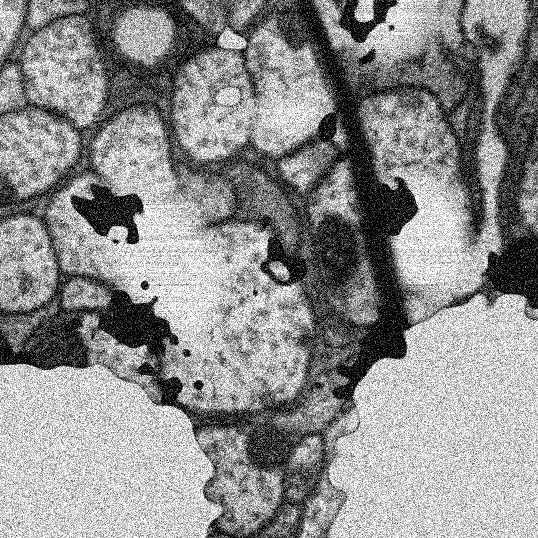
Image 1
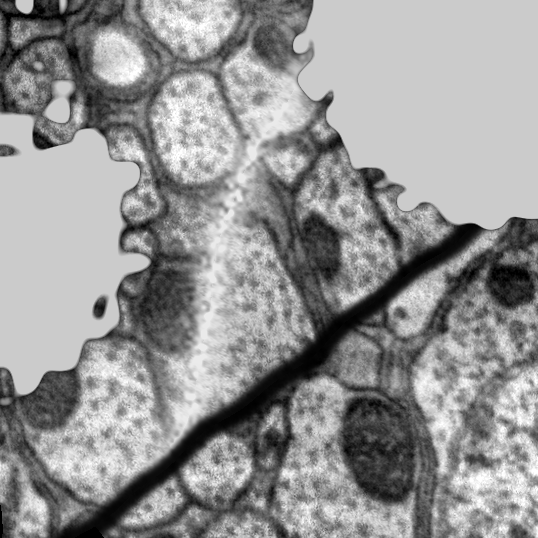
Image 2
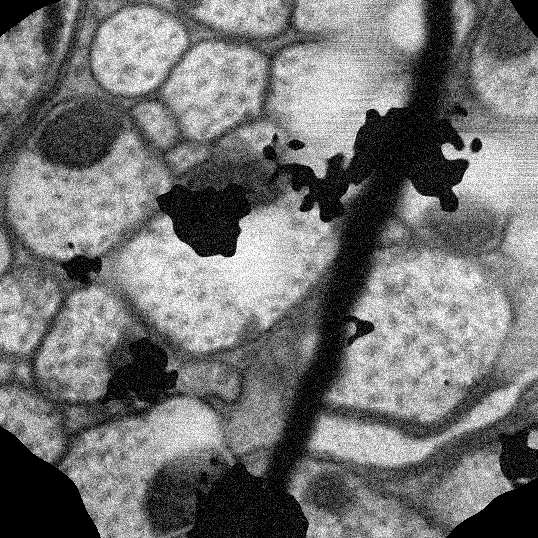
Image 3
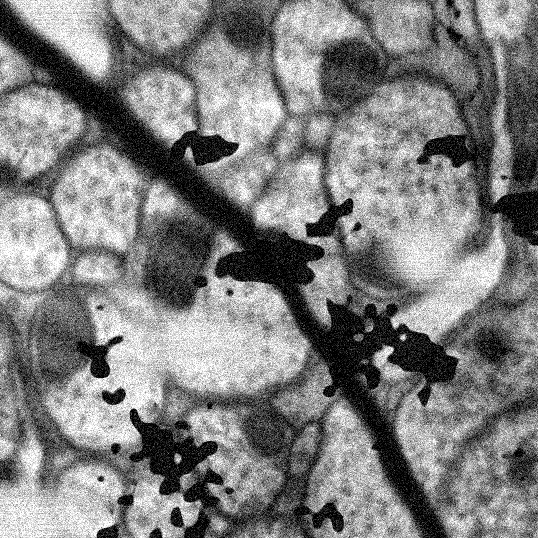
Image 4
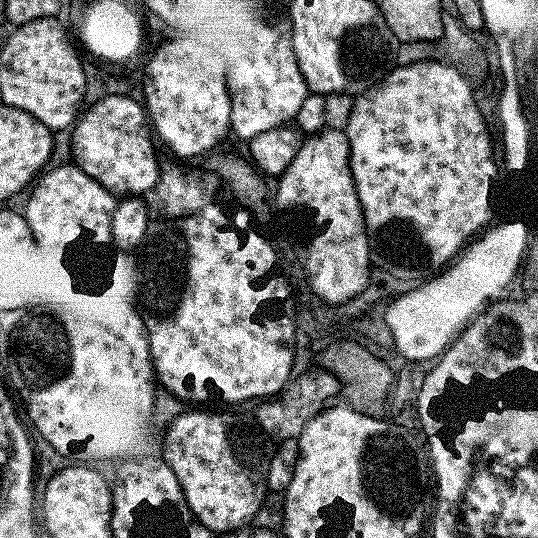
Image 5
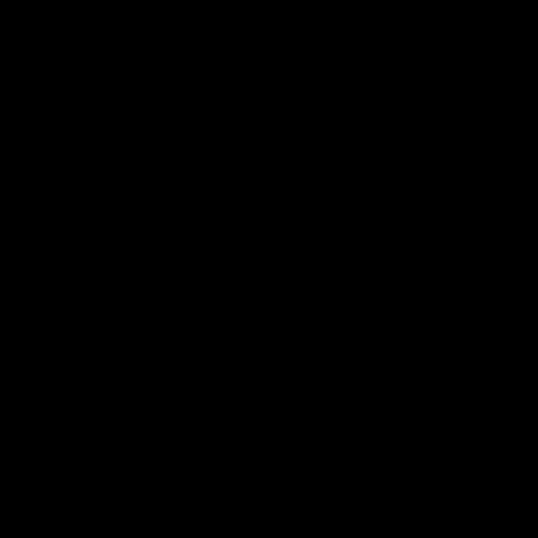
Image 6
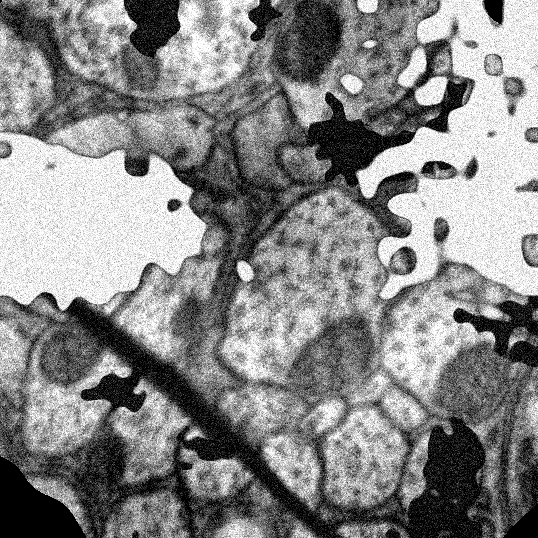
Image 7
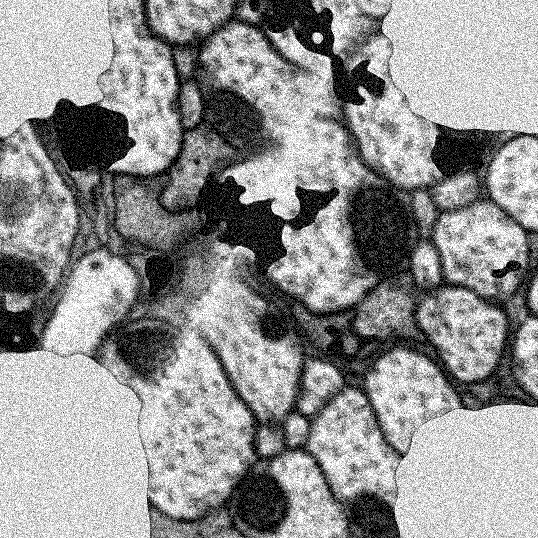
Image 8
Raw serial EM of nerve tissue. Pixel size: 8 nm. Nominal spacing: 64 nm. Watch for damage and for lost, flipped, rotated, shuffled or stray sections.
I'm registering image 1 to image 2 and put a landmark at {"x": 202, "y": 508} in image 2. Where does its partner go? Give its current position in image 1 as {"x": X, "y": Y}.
{"x": 226, "y": 535}

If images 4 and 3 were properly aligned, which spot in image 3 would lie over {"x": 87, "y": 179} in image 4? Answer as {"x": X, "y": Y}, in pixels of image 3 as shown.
{"x": 231, "y": 64}

